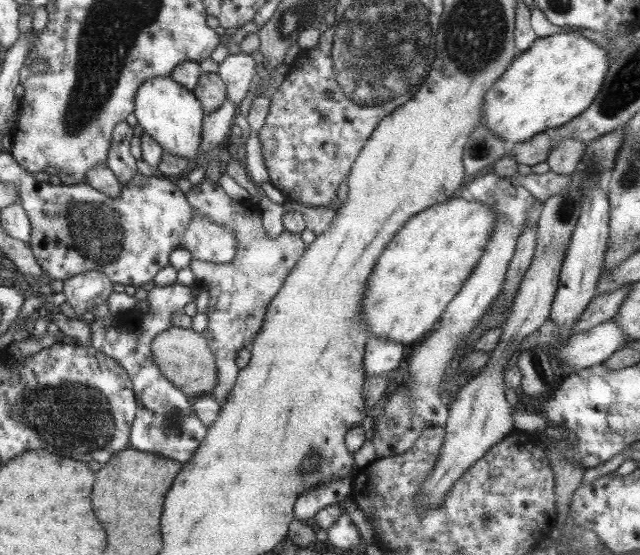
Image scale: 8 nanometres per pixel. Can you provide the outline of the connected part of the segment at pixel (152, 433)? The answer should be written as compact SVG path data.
M176 282L167 286L155 285L146 295L150 312L143 314L139 326L131 334L119 334L119 322L111 318L111 315L95 317L89 324L91 347L116 360L131 378L132 391L135 393L138 406L132 422L130 447L139 452L153 452L182 464L187 463L195 454L196 448L207 434L207 426L201 424L199 417L193 412L188 396L160 372L151 352L152 340L172 326L171 315L178 313L191 300L191 290L185 285Z

